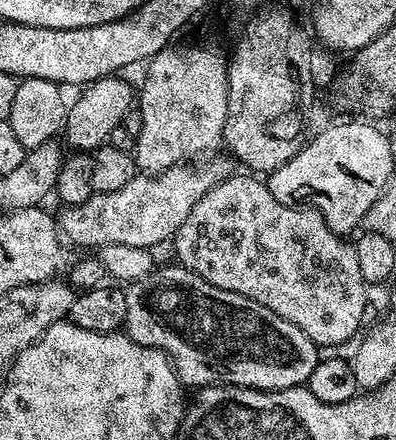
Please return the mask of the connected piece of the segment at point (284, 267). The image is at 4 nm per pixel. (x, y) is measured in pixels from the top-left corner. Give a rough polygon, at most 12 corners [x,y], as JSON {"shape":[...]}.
{"shape":[[235,172],[172,241],[185,270],[342,346],[368,283],[343,235]]}

